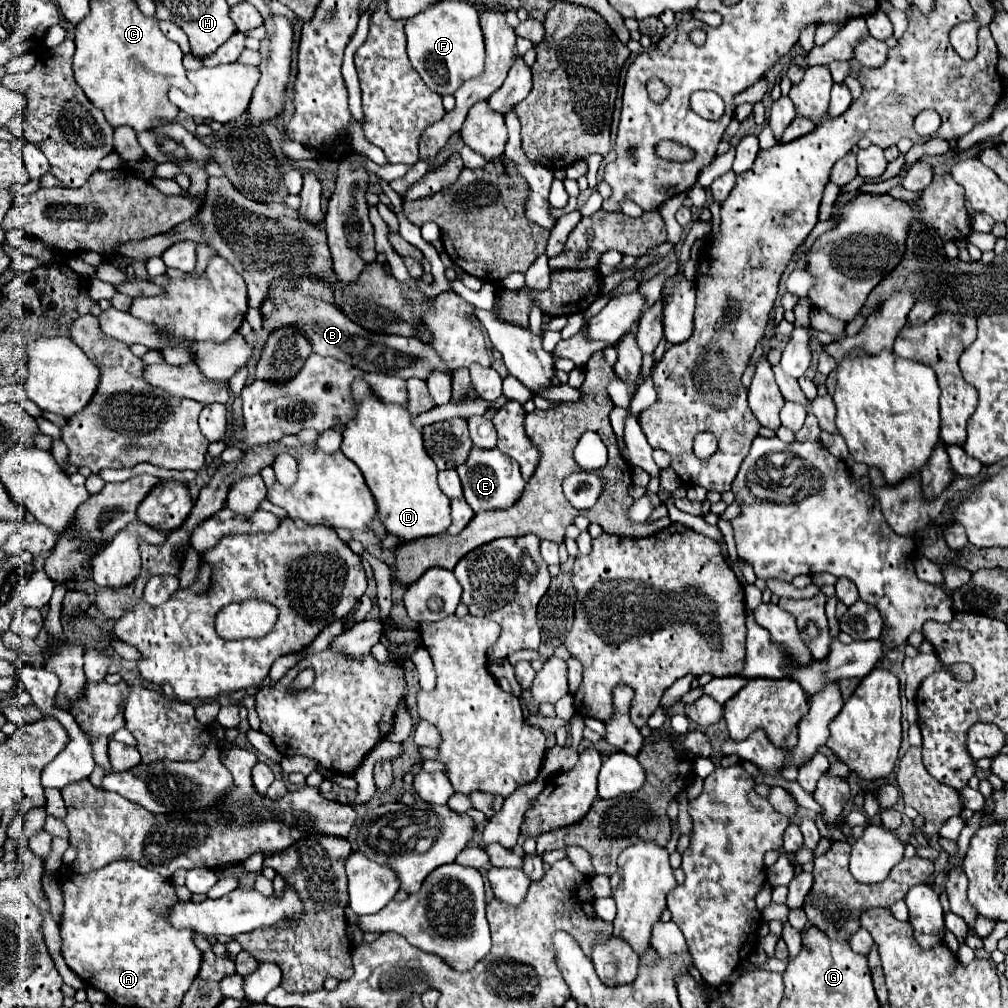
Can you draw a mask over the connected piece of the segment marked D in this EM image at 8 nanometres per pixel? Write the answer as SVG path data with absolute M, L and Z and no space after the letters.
M355 380L353 396L359 408L355 420L343 430L341 452L363 472L387 534L397 536L399 544L443 534L451 524L449 498L437 486L437 468L423 448L421 430L411 424L409 410L399 404L381 404L365 380Z

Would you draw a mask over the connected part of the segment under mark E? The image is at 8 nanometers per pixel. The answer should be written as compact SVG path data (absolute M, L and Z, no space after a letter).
M477 448L471 450L471 456L467 458L467 464L461 464L457 468L457 474L463 482L465 500L475 512L487 512L487 510L499 510L499 508L511 508L523 494L525 480L521 478L519 466L509 456L503 456L497 448L489 452L479 452Z

